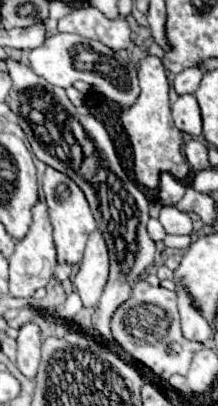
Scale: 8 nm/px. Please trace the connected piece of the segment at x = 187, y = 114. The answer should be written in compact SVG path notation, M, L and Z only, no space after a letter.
M178 96L178 100L172 104L172 120L178 126L178 130L200 136L202 134L202 116L198 110L198 102L194 96Z

